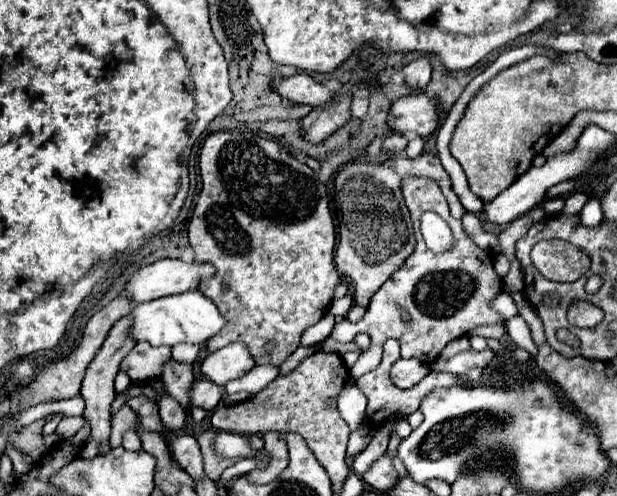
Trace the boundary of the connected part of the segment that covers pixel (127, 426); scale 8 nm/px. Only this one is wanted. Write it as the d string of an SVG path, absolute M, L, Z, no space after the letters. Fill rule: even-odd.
M125 403L125 405L121 407L121 411L119 411L119 413L113 417L113 421L111 421L111 447L119 447L119 445L121 445L123 433L125 433L125 431L131 431L133 425L135 425L135 421L137 421L135 411Z

